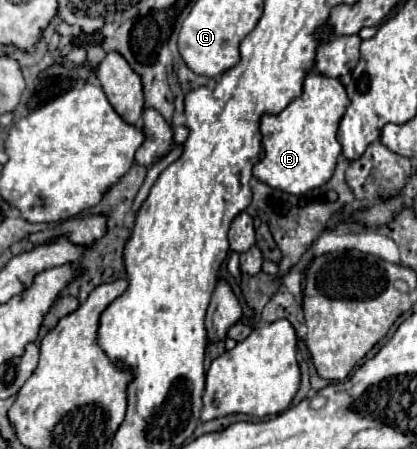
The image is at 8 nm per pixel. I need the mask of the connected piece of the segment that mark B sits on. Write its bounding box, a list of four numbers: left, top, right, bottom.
[253,70,349,194]

